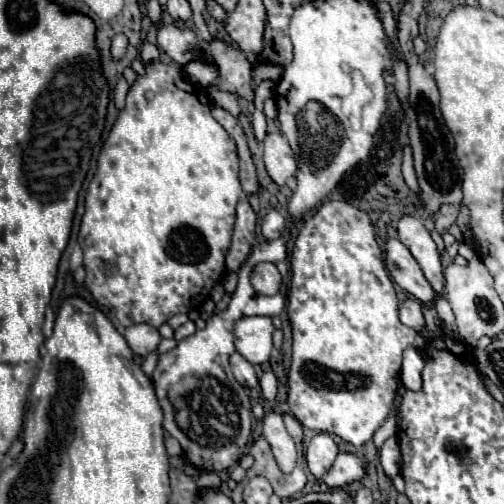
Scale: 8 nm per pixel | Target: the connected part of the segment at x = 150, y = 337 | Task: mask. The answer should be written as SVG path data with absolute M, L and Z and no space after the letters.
M134 324L134 326L128 326L126 332L124 332L124 338L128 342L128 346L132 348L134 354L138 356L148 356L150 352L154 352L158 348L158 342L160 342L160 334L154 326L148 326L148 324Z

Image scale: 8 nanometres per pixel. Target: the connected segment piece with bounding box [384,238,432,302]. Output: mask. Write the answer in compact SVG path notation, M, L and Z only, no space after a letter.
M386 240L384 264L394 284L412 294L416 300L428 302L428 294L432 296L432 286L428 286L428 280L424 278L424 274L420 274L420 266L416 266L416 260L412 258L412 254L408 254L408 250L404 250L404 244L400 240Z

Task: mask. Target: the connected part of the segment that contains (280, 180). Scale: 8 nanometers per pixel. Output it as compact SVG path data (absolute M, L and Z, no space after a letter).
M270 132L264 138L264 166L278 186L284 186L286 180L296 174L296 160L292 158L292 148L280 132Z

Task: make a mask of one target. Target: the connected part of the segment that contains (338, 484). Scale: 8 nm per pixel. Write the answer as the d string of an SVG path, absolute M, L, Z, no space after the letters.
M340 452L336 462L332 464L332 468L322 476L322 482L328 488L344 488L350 482L356 482L364 476L364 464L358 456L348 454L348 452Z

